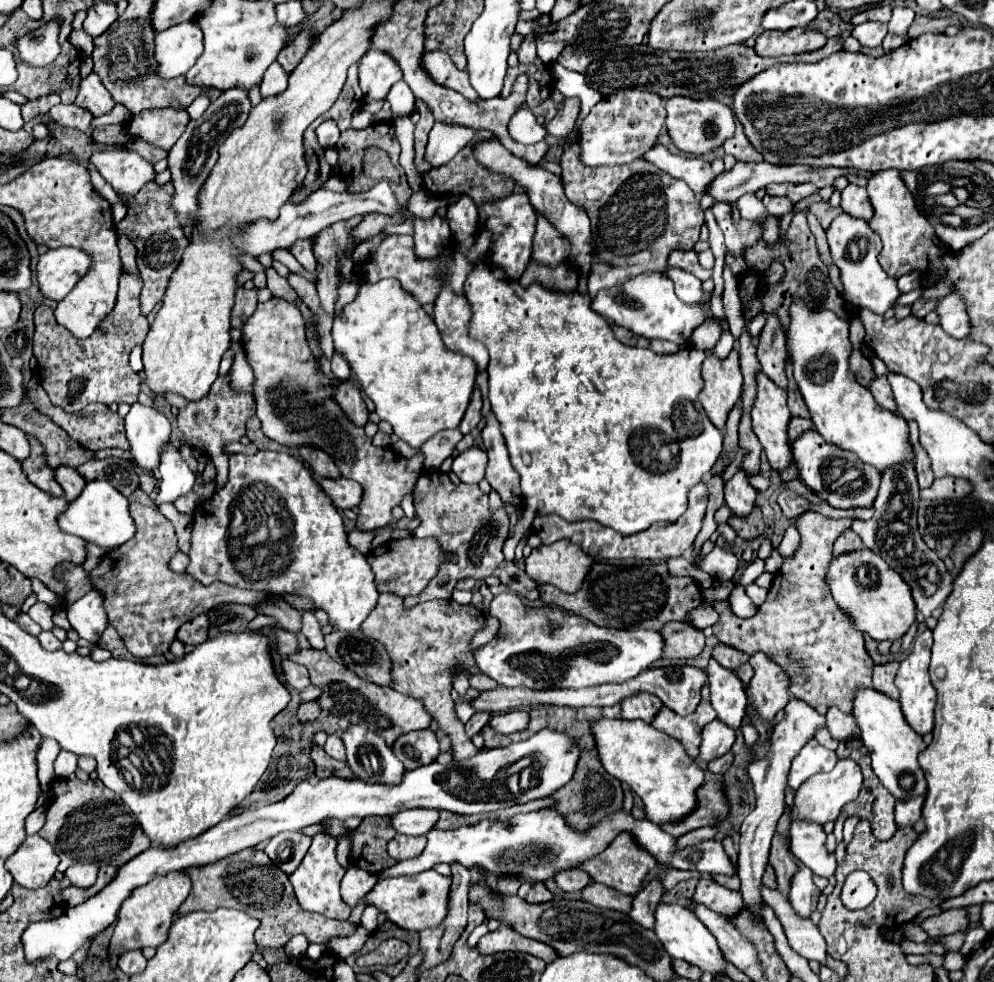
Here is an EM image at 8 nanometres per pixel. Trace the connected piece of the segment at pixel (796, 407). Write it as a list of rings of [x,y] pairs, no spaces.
[[[790,362],[786,364],[786,374],[788,374],[788,388],[786,388],[786,392],[788,392],[788,408],[790,408],[790,412],[794,416],[800,416],[800,418],[810,418],[810,412],[808,412],[808,408],[804,404],[804,398],[802,398],[802,394],[798,390],[796,382],[794,382]]]

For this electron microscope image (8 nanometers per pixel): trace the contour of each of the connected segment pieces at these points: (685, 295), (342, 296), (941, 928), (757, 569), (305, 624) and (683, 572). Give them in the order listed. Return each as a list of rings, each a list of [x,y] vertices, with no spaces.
[[[668,268],[664,274],[676,284],[676,296],[682,302],[692,304],[702,300],[702,282],[694,274],[688,274],[678,268]]]
[[[346,282],[340,286],[340,294],[338,294],[338,300],[336,300],[336,306],[334,306],[334,316],[340,314],[340,310],[344,310],[344,306],[348,302],[352,302],[356,298],[356,284],[354,282]]]
[[[946,910],[938,916],[926,918],[922,928],[930,936],[946,936],[946,934],[956,934],[956,932],[966,932],[970,928],[968,912],[964,912],[964,910]]]
[[[754,560],[752,564],[748,564],[746,568],[744,568],[744,572],[742,572],[742,576],[740,576],[740,584],[742,586],[750,586],[750,584],[754,584],[754,580],[760,576],[764,572],[764,560]]]
[[[302,612],[302,634],[310,640],[312,648],[316,650],[324,650],[324,634],[320,630],[320,624],[316,620],[316,616],[312,612]]]
[[[672,558],[672,560],[668,560],[668,568],[670,568],[670,574],[674,574],[674,576],[692,576],[692,574],[696,574],[696,568],[694,568],[694,564],[690,564],[686,558]]]

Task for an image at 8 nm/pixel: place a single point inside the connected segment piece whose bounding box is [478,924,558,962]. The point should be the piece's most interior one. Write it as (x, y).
(505, 939)

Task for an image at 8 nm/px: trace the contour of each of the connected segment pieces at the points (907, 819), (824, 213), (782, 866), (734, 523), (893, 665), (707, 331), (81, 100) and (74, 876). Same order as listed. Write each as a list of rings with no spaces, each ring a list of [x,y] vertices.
[[[912,798],[906,802],[898,802],[896,804],[896,824],[912,826],[914,822],[922,820],[922,802],[924,798]]]
[[[818,202],[818,204],[812,204],[808,210],[810,210],[810,212],[818,218],[818,220],[820,220],[822,228],[828,228],[828,226],[830,226],[830,222],[834,220],[834,216],[842,212],[842,210],[832,208],[828,202]]]
[[[776,834],[772,840],[772,850],[770,850],[770,864],[776,870],[778,890],[786,896],[790,892],[790,878],[798,868],[794,858],[788,852],[788,842],[790,842],[788,834]]]
[[[754,508],[754,512],[746,518],[738,518],[738,516],[730,516],[728,524],[736,530],[736,534],[744,540],[754,540],[758,536],[764,536],[766,532],[766,522],[762,520],[762,514],[760,514],[760,508]]]
[[[888,662],[888,664],[882,664],[882,666],[874,666],[874,680],[872,680],[874,690],[880,690],[882,694],[888,694],[894,700],[898,698],[898,690],[894,686],[896,670],[898,670],[898,662]]]
[[[708,318],[702,326],[698,326],[690,338],[692,348],[700,348],[700,350],[712,350],[716,346],[716,342],[720,340],[722,328],[714,318]]]
[[[94,72],[80,82],[80,92],[74,104],[88,108],[94,116],[108,114],[114,108],[114,100],[110,92],[104,88],[104,84],[100,82],[100,78]]]
[[[76,862],[74,866],[66,870],[64,876],[72,882],[72,886],[90,888],[98,878],[98,864],[96,862]]]

